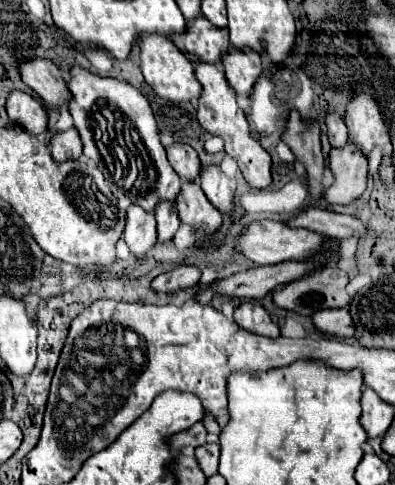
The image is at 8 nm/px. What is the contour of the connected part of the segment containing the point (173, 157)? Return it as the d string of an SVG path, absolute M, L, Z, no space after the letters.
M176 142L166 148L166 154L168 154L172 168L176 170L176 174L180 178L196 180L200 176L200 160L198 160L198 154L194 152L192 146Z

